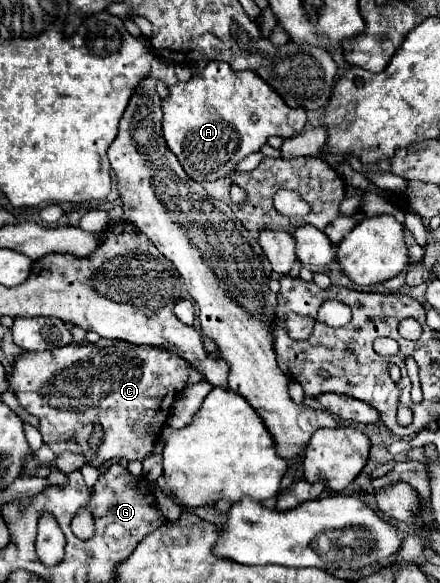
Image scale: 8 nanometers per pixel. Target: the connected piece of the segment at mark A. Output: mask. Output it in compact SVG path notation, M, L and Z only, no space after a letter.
M209 61L199 75L171 85L171 95L163 101L165 143L185 173L199 183L227 177L241 159L257 153L271 135L289 139L301 133L305 121L305 109L287 107L257 73L235 71L223 61Z

